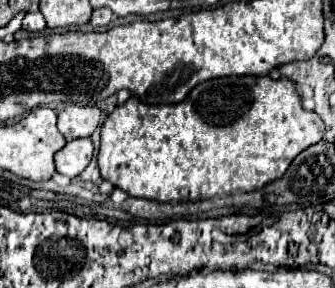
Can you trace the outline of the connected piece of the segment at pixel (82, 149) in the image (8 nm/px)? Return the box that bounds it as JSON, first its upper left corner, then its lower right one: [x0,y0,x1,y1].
[55,139,95,177]

